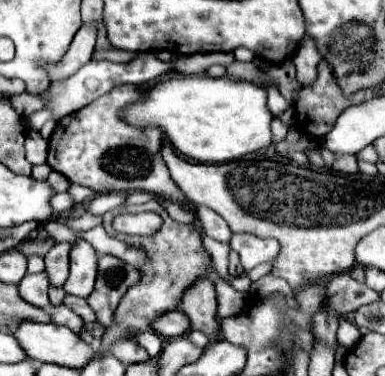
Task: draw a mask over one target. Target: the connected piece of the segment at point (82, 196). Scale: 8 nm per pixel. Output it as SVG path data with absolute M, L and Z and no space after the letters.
M71 186L71 188L69 188L69 194L81 204L81 202L85 202L85 200L91 200L97 192L91 190L91 188L85 188L85 186Z

